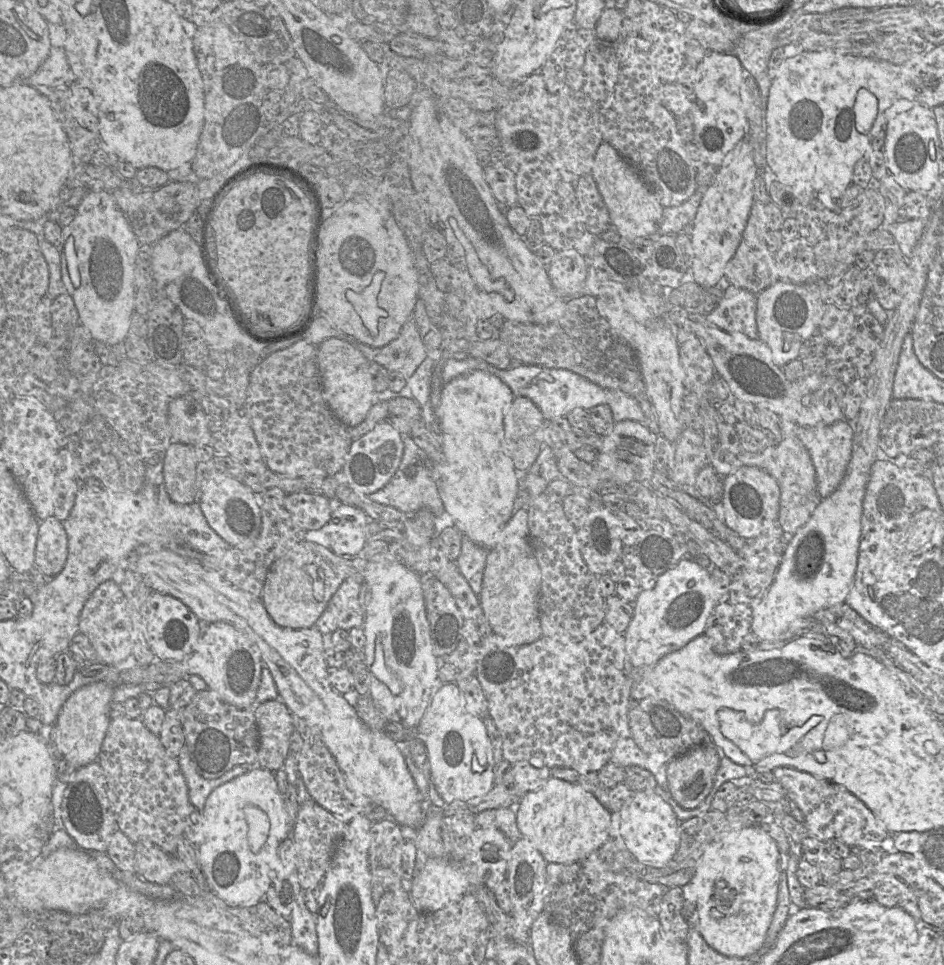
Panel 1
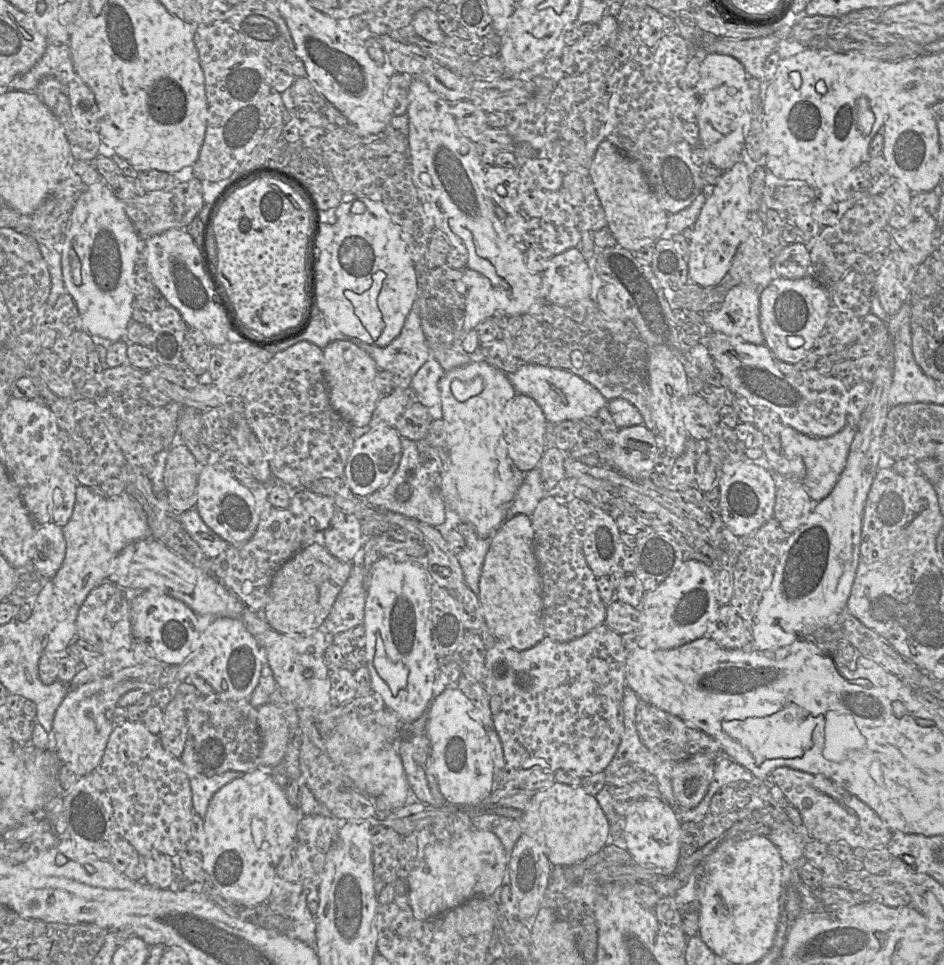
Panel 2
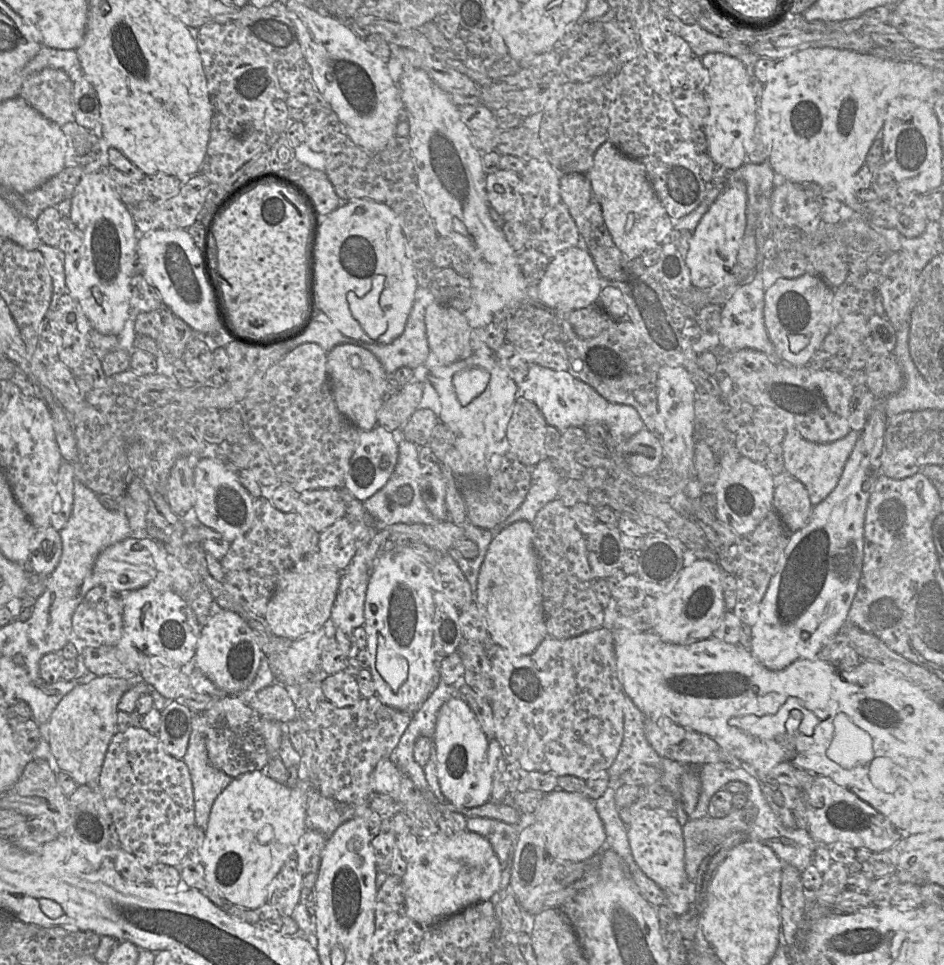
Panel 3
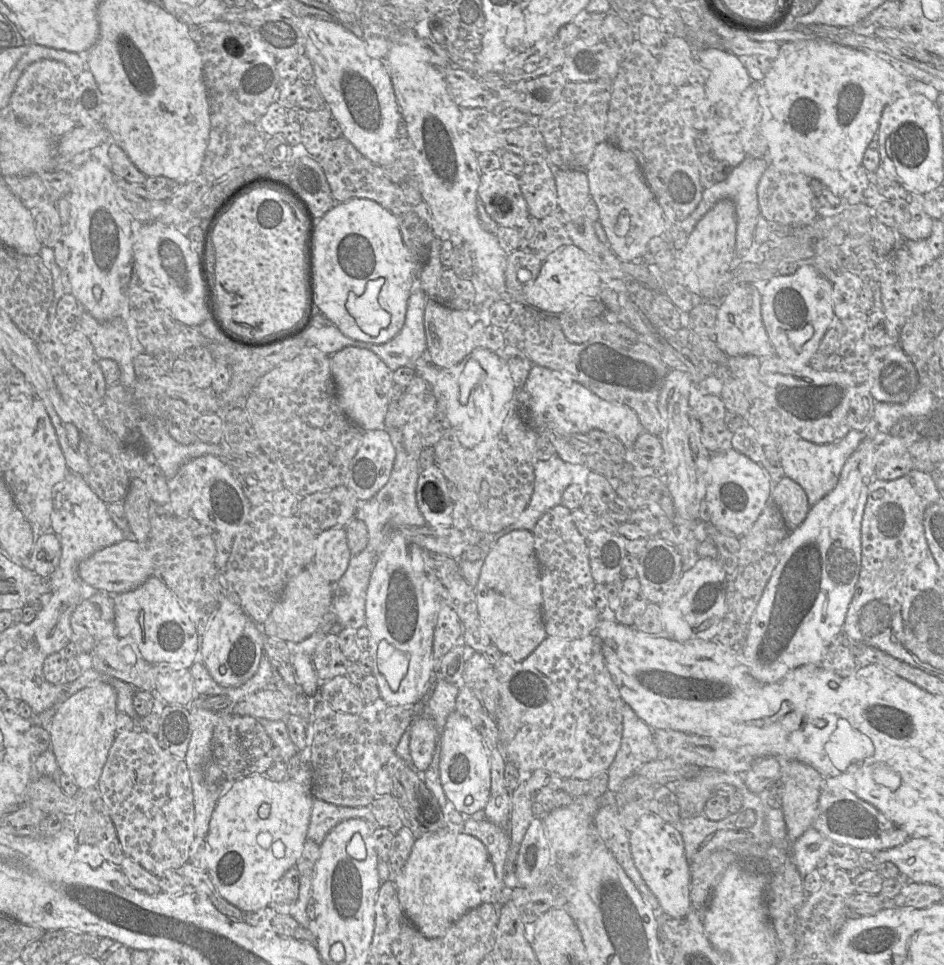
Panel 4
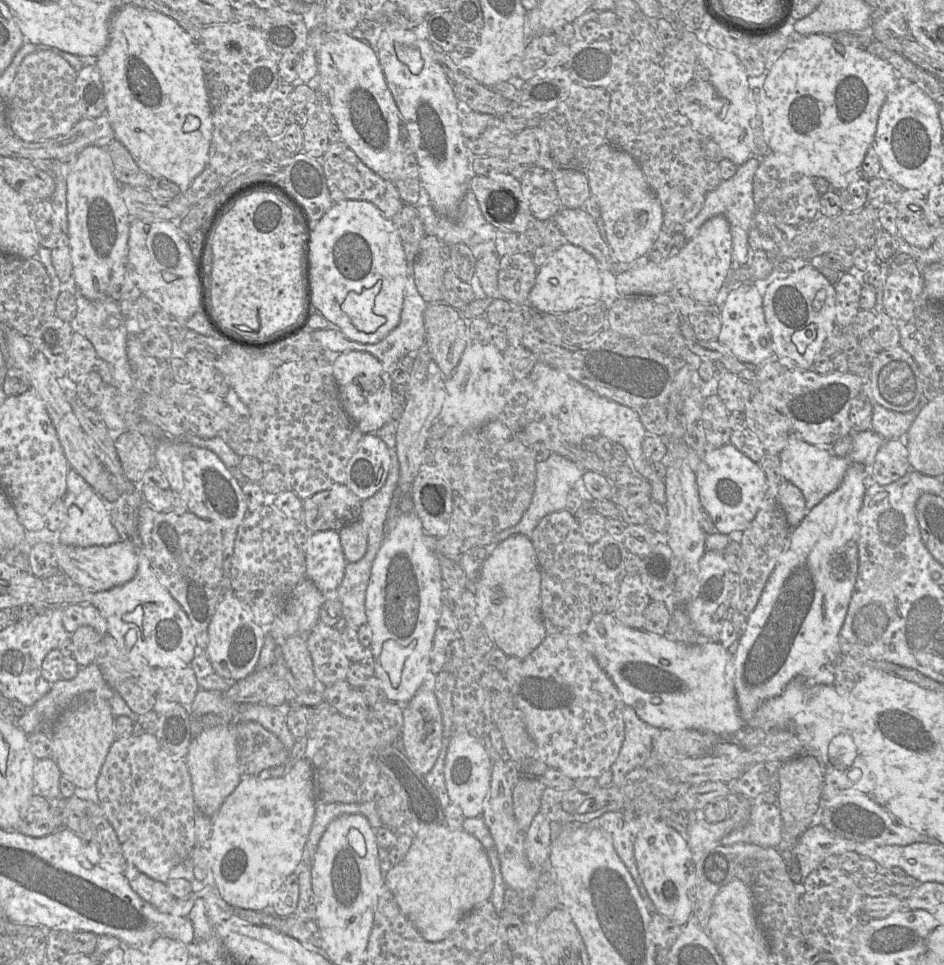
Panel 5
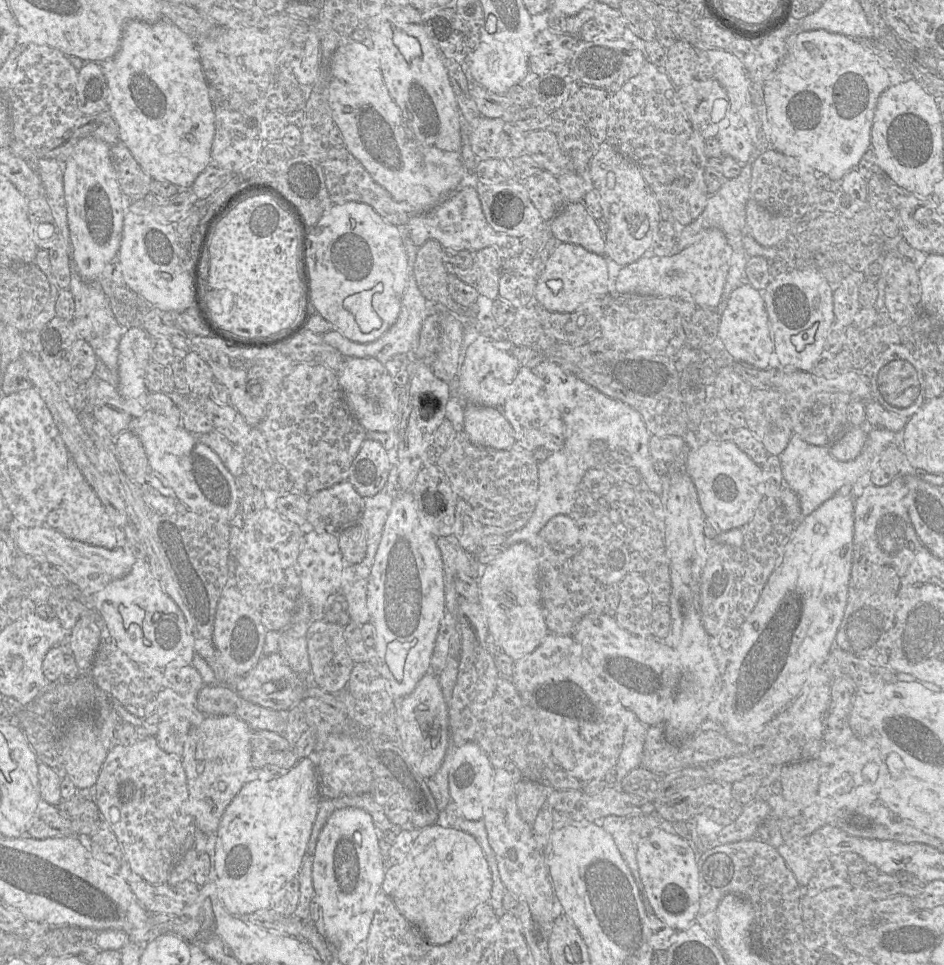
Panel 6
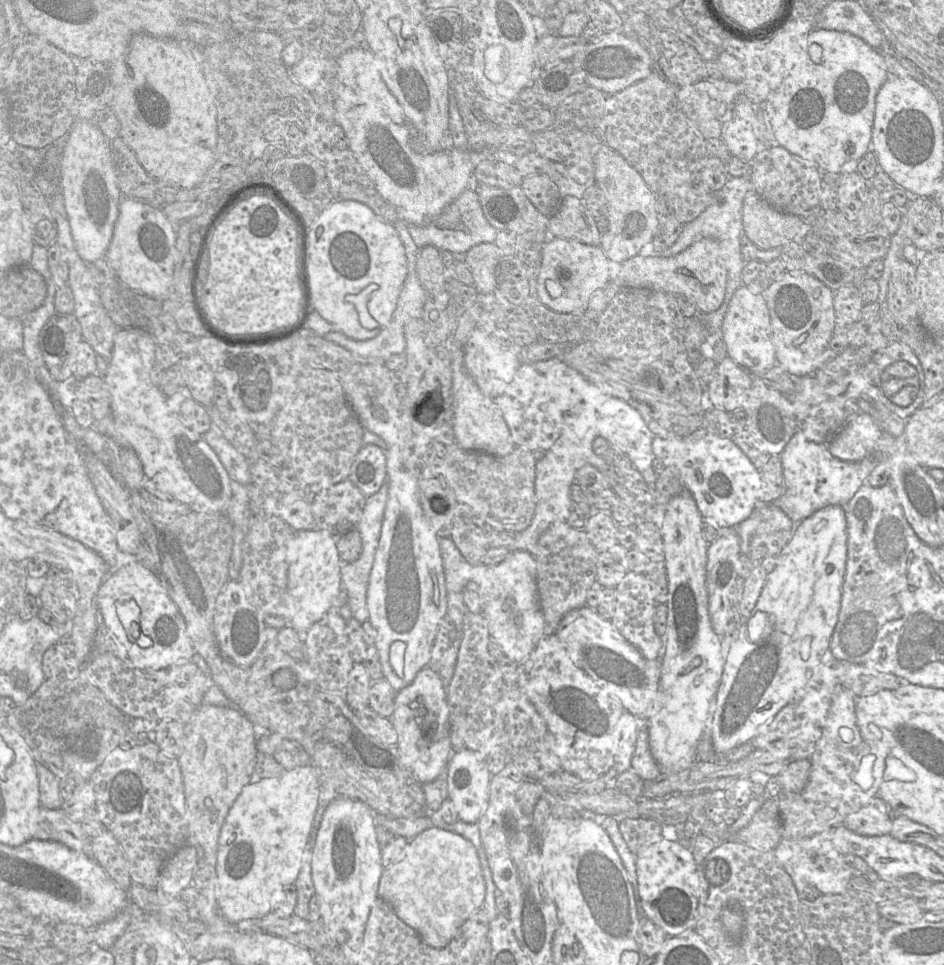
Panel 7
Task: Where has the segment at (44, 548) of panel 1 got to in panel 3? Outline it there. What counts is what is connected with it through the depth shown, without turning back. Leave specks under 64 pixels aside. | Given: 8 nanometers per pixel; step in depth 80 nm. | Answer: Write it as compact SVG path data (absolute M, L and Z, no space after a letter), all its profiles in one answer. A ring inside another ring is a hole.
M52 526L36 529L29 559L33 572L49 576L59 564L62 554L62 541L59 531Z

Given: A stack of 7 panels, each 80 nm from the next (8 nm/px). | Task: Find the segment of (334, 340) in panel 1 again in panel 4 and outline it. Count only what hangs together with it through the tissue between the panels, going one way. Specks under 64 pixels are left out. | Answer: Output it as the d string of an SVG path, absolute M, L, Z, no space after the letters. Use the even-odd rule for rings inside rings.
M347 346L330 356L337 402L344 414L362 431L385 429L385 416L393 387L393 371L371 350Z

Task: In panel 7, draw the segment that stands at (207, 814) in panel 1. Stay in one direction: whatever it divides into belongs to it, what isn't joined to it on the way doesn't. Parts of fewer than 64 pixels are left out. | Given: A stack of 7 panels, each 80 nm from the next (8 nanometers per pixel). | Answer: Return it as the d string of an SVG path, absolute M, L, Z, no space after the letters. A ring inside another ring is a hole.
M312 764L243 787L228 811L218 839L218 901L229 922L237 924L268 914L276 894L295 883L310 839L319 793L320 772Z

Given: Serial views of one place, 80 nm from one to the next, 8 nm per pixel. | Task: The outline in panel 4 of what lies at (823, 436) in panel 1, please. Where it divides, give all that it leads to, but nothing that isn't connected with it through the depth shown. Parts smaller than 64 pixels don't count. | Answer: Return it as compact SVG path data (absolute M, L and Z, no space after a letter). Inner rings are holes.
M850 430L843 439L836 443L816 444L795 432L786 434L778 449L784 476L803 488L808 503L812 507L836 487L846 461L868 435L869 430L867 432Z

